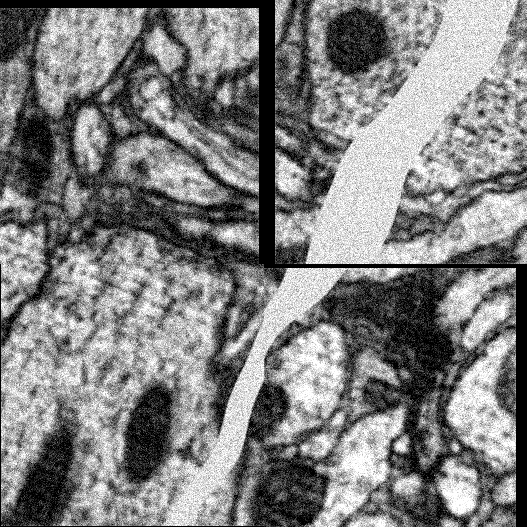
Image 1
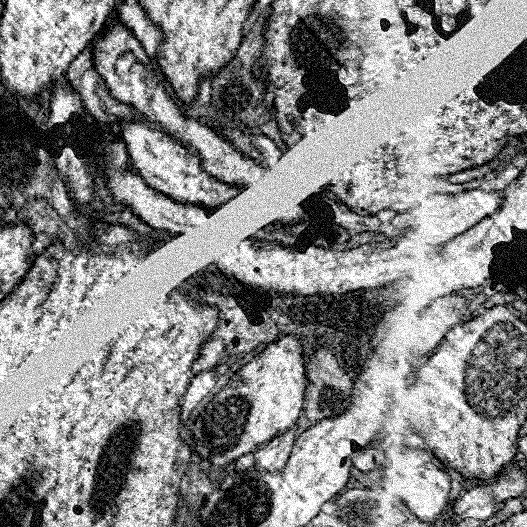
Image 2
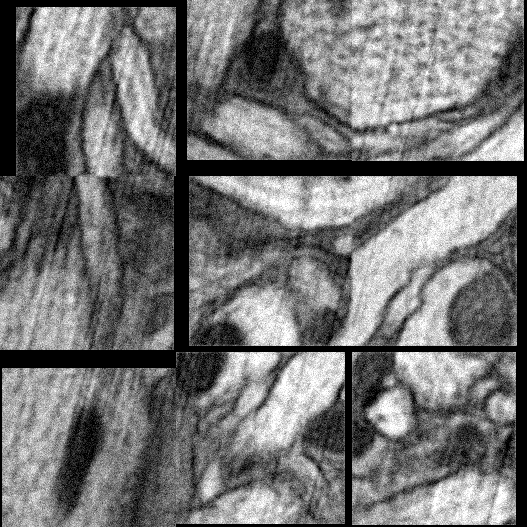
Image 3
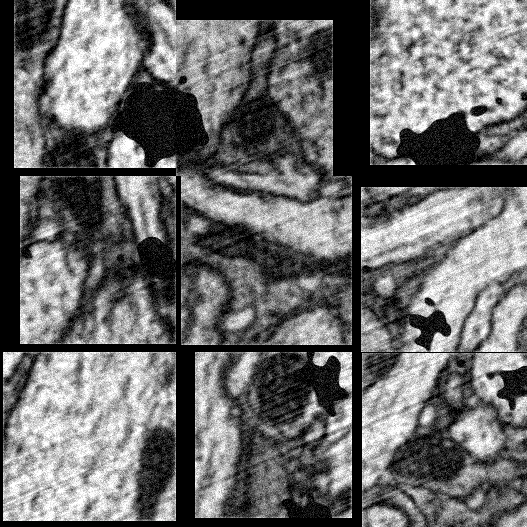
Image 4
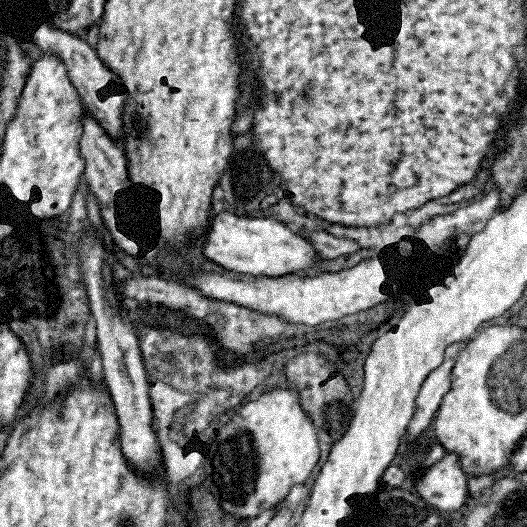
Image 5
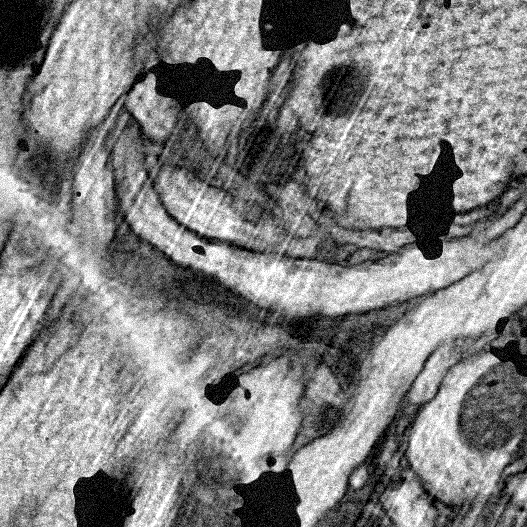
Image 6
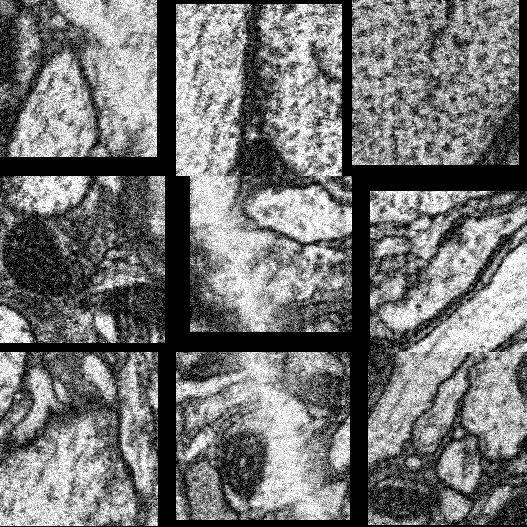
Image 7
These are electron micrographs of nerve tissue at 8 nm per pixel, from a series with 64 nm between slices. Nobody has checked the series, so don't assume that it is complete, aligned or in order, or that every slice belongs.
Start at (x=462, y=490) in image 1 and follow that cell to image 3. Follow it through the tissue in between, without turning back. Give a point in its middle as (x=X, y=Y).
(x=393, y=413)

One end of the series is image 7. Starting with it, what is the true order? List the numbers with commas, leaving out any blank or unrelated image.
7, 5, 3, 4, 6, 2, 1

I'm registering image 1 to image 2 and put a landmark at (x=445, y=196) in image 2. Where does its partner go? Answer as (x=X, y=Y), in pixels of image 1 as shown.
(x=494, y=197)

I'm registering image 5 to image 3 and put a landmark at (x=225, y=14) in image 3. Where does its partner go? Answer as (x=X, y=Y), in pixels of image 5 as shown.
(x=202, y=133)

